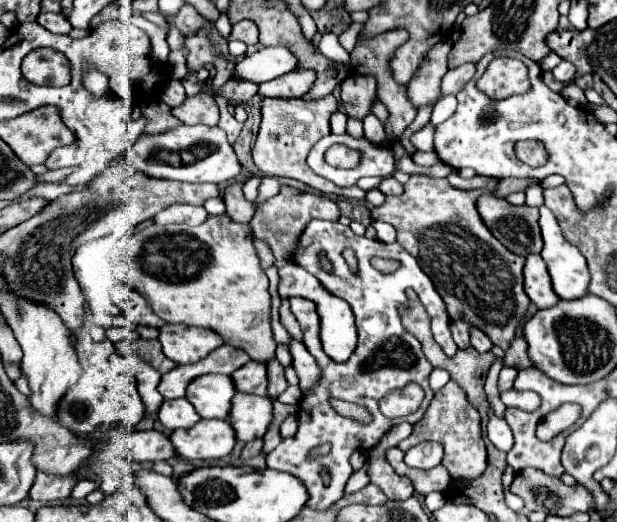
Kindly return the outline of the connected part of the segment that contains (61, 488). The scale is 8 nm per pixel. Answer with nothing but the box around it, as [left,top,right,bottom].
[29,472,77,504]

